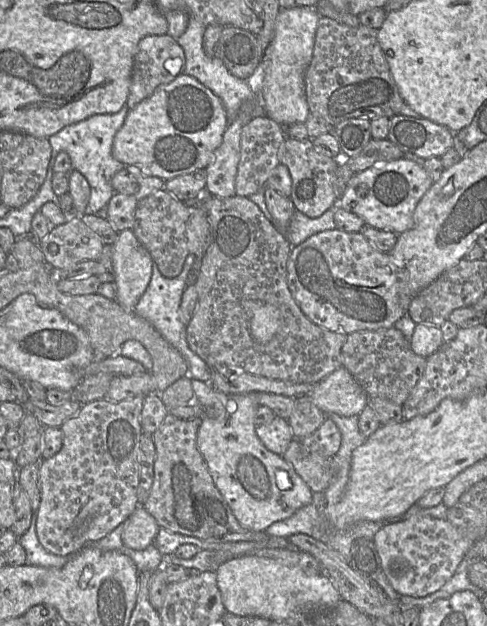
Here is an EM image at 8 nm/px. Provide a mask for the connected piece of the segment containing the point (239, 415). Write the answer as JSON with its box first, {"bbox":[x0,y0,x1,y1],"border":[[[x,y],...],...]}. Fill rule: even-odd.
{"bbox":[191,379,313,532],"border":[[[191,379],[191,381],[192,381],[192,388],[193,388],[193,391],[195,394],[196,401],[199,403],[199,405],[202,408],[205,408],[205,410],[203,410],[204,418],[201,420],[201,424],[200,424],[200,427],[197,432],[197,437],[196,437],[197,447],[198,447],[202,457],[205,460],[208,471],[214,481],[215,486],[217,487],[220,494],[225,499],[227,505],[231,509],[232,514],[234,515],[234,517],[236,518],[238,523],[242,527],[244,527],[245,529],[248,529],[250,531],[264,532],[272,524],[274,524],[278,521],[283,521],[283,520],[291,517],[297,510],[310,504],[312,502],[313,496],[312,496],[312,491],[307,486],[307,484],[295,472],[293,467],[283,459],[283,457],[266,449],[265,446],[263,445],[263,443],[260,441],[260,439],[256,435],[256,433],[255,433],[256,425],[254,423],[254,417],[255,417],[255,412],[260,405],[255,401],[255,394],[251,394],[251,393],[248,393],[248,394],[224,394],[224,393],[216,390],[212,386],[211,383],[202,382],[202,381],[194,380],[194,379]]]}

